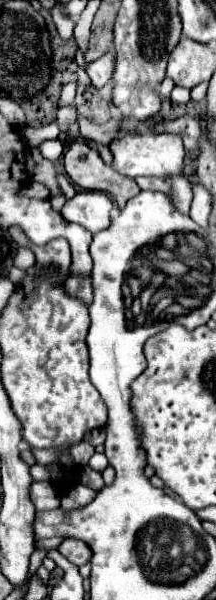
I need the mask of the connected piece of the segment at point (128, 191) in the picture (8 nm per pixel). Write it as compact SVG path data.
M82 139L74 141L64 155L64 169L68 177L82 189L102 191L110 195L118 209L124 209L126 201L140 193L134 179L112 171L98 155L96 149L88 147Z

